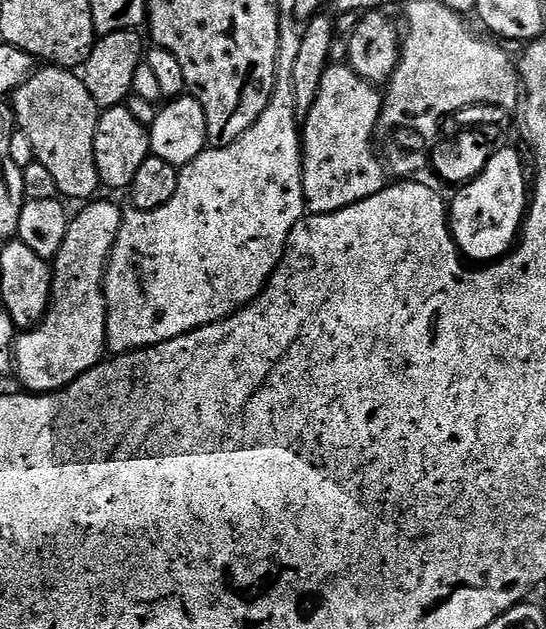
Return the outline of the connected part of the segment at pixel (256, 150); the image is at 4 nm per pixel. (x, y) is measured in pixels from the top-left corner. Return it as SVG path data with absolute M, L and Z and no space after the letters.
M282 17L281 20L279 48L277 49L277 79L271 100L267 104L267 108L263 108L263 116L259 116L259 120L255 120L251 129L243 132L243 136L239 136L239 140L235 140L235 144L206 148L202 154L195 156L195 160L191 160L191 164L180 167L179 188L175 188L175 196L171 196L171 200L167 200L167 204L163 204L163 208L155 208L154 210L129 208L124 211L119 236L115 240L113 250L109 253L109 265L105 267L105 307L109 309L105 340L108 349L114 355L128 354L131 350L142 350L145 346L154 346L160 342L190 334L192 330L203 328L205 324L221 322L243 309L244 306L254 302L269 282L273 270L280 264L285 245L295 228L295 224L299 219L306 217L303 172L301 171L303 134L299 129L299 115L295 104L295 84L291 84L295 59L299 56L301 30L299 26L296 26L298 23L292 17L289 17L290 19L288 17Z

